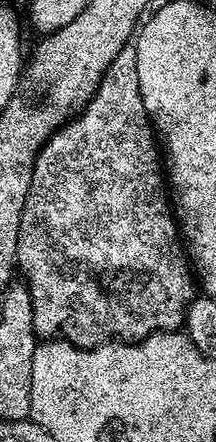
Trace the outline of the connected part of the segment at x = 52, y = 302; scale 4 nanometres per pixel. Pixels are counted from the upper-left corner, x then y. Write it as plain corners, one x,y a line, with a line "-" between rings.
124,47
120,54
116,54
97,90
94,91
94,99
86,105
81,115
65,125
65,132
66,144
70,148
62,152
62,172
48,177
43,184
41,181
31,186
18,227
16,264
20,272
26,275
24,283
32,298
35,337
46,342
65,342
77,348
87,349
97,348
99,344
107,343
111,338
118,342
137,342
155,334
181,329
187,309
196,296
196,280
192,275
183,241
180,239
180,225
172,211
172,200
168,195
167,181
164,179
164,164
160,159
160,144
150,123
150,115
144,110
144,98
140,98
140,78
136,74
136,54
133,47

